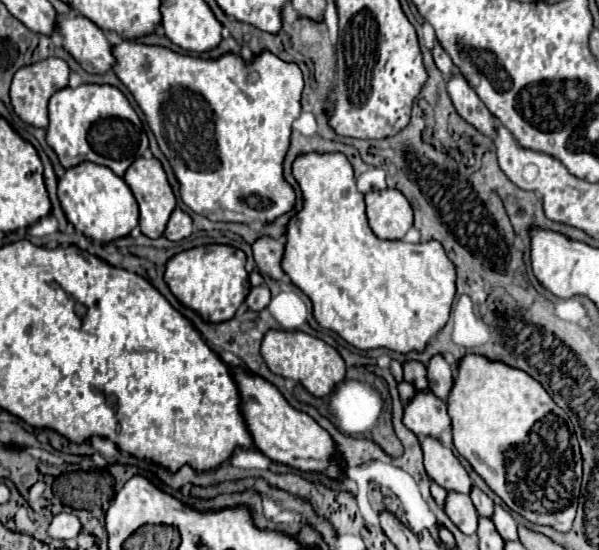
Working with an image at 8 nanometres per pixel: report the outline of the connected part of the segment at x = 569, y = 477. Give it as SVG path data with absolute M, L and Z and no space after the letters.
M466 354L456 366L452 390L448 392L448 414L452 420L454 446L464 456L478 476L496 492L504 504L536 524L554 526L560 532L568 532L574 522L580 480L582 480L582 456L574 428L568 414L556 406L544 386L520 368L508 366L500 360L490 360L482 354Z

